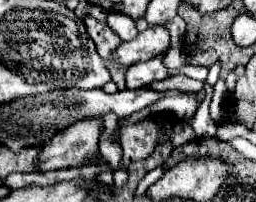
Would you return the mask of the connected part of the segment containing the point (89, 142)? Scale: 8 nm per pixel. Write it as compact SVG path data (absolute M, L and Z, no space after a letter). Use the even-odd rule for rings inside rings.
M81 119L73 123L71 127L59 131L53 135L53 139L41 147L39 159L35 161L37 171L51 171L51 169L69 169L69 167L85 167L95 165L95 159L99 159L99 127L103 125L103 119Z

